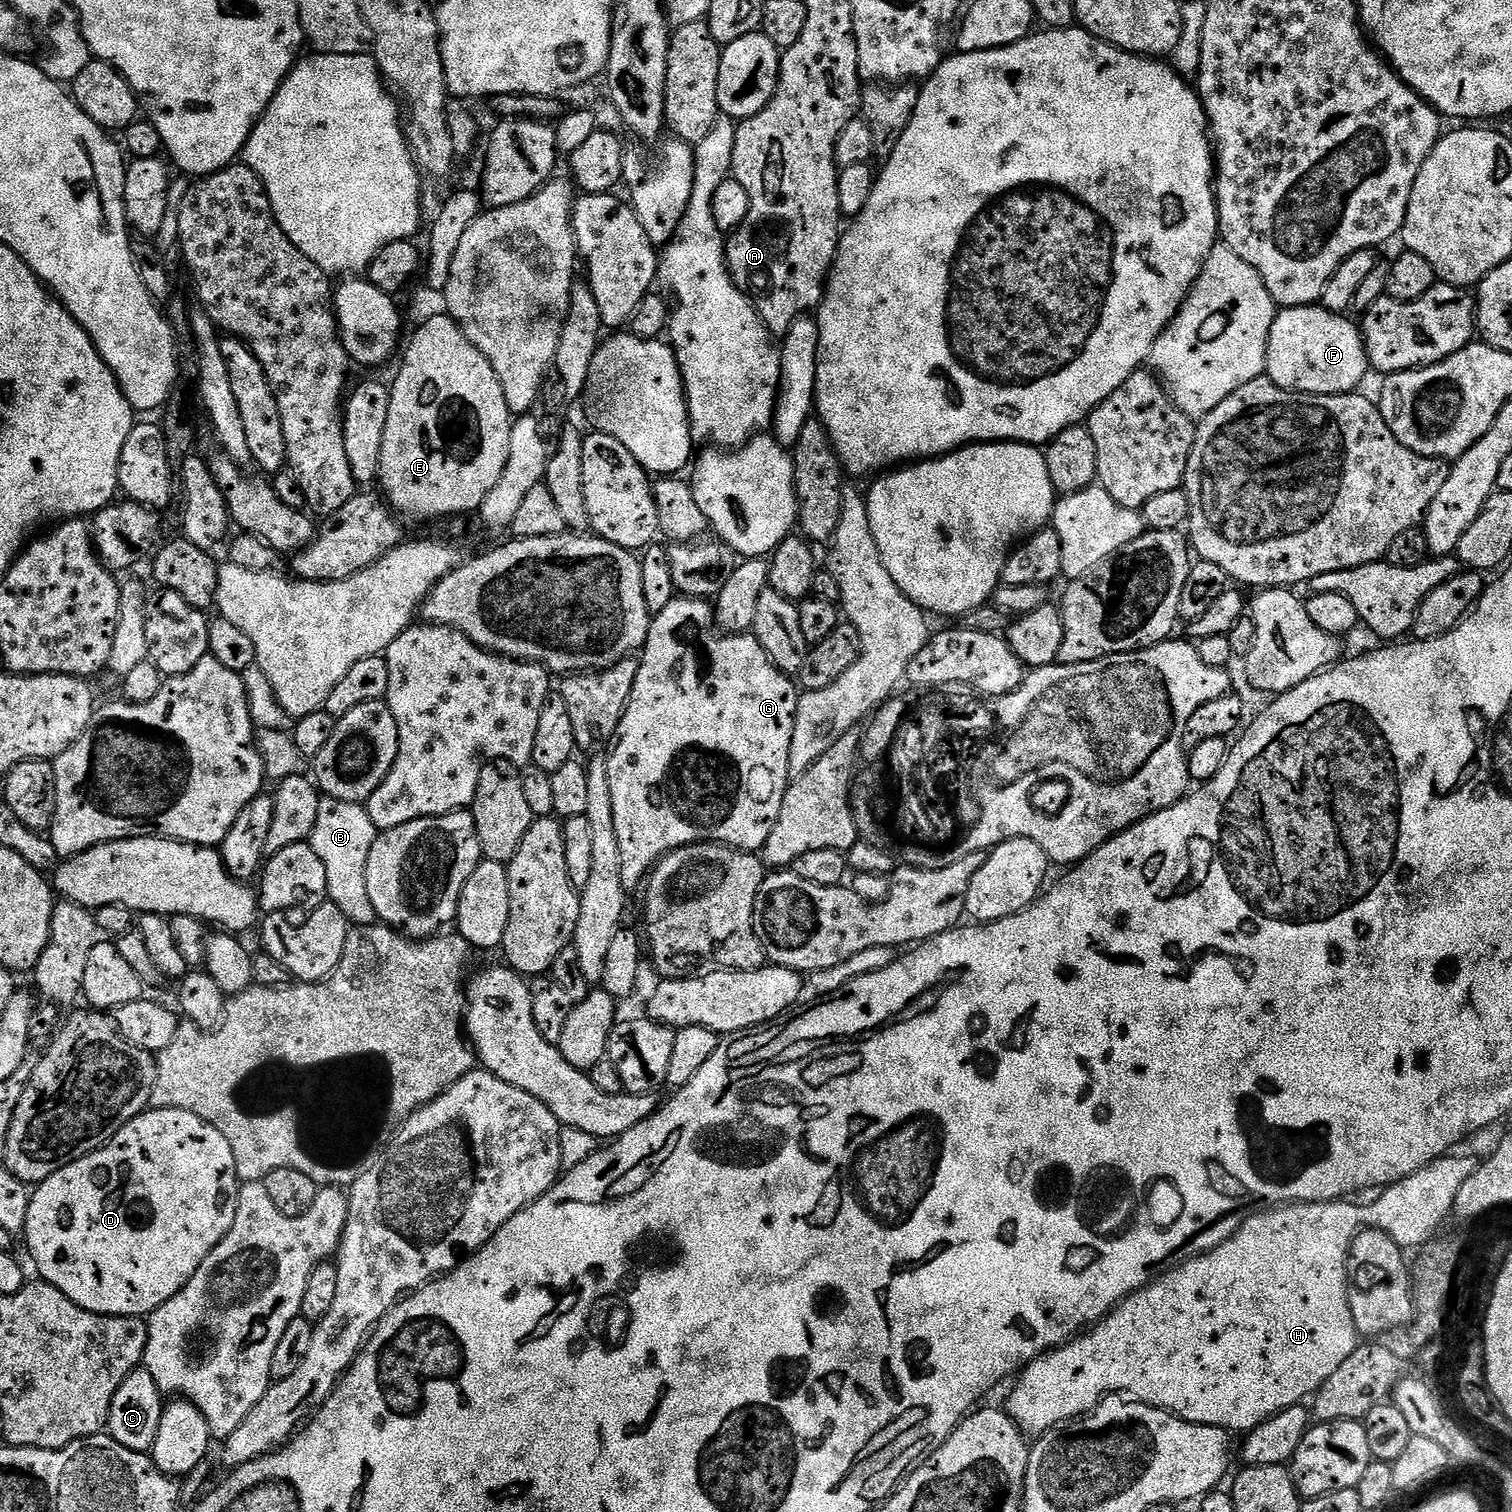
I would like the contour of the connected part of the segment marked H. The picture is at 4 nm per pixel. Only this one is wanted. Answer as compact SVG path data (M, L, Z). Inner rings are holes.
M1456 1155L1441 1156L1439 1160L1434 1161L1427 1168L1410 1174L1396 1184L1387 1185L1377 1195L1381 1196L1377 1200L1370 1201L1365 1208L1359 1208L1358 1205L1352 1204L1356 1202L1343 1199L1327 1200L1317 1204L1297 1202L1257 1211L1244 1221L1244 1225L1229 1240L1222 1242L1222 1246L1210 1250L1205 1256L1196 1256L1181 1264L1179 1268L1171 1269L1159 1278L1153 1279L1139 1292L1133 1292L1131 1296L1120 1301L1099 1324L1089 1327L1087 1331L1069 1340L1068 1343L1044 1353L1043 1356L1037 1356L1035 1360L1028 1363L1019 1373L1018 1381L1020 1380L1020 1385L1016 1388L1016 1397L1006 1405L1007 1411L1012 1419L1020 1425L1021 1429L1036 1428L1035 1430L1040 1430L1045 1426L1063 1426L1069 1420L1075 1420L1077 1416L1084 1416L1100 1405L1101 1400L1106 1396L1127 1394L1129 1397L1139 1400L1142 1404L1149 1404L1155 1408L1164 1408L1168 1412L1173 1412L1175 1416L1181 1416L1186 1422L1226 1428L1232 1434L1237 1434L1236 1432L1247 1434L1258 1427L1260 1423L1266 1422L1288 1407L1293 1407L1295 1404L1315 1397L1320 1387L1330 1378L1330 1374L1334 1374L1334 1370L1338 1370L1338 1366L1342 1366L1342 1362L1346 1362L1346 1358L1350 1358L1350 1354L1354 1354L1354 1350L1358 1347L1358 1333L1354 1326L1354 1318L1350 1314L1350 1302L1348 1301L1348 1251L1352 1245L1352 1239L1363 1228L1377 1228L1386 1234L1390 1234L1390 1238L1394 1238L1394 1242L1398 1242L1400 1248L1405 1250L1423 1248L1429 1240L1441 1231L1439 1228L1443 1226L1444 1219L1448 1215L1450 1217L1453 1215L1458 1190L1462 1190L1462 1182L1466 1182L1466 1178L1470 1178L1470 1174L1474 1174L1474 1170L1480 1168L1481 1161L1479 1159L1475 1160L1472 1156Z

